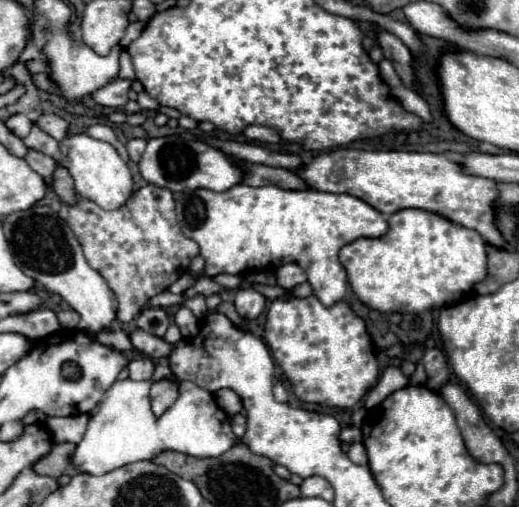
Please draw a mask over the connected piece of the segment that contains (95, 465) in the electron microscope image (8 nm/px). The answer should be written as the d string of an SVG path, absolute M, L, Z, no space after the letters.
M126 378L126 380L116 380L104 392L104 398L100 400L100 404L96 406L96 410L90 416L88 430L86 430L82 442L76 446L74 466L78 470L94 474L94 476L102 476L102 474L122 468L130 462L152 460L154 456L158 456L164 450L174 450L174 452L188 454L194 458L212 458L212 456L224 454L226 450L230 450L232 446L236 446L240 442L240 438L230 428L230 416L226 412L222 412L222 408L218 408L214 396L210 392L206 392L204 388L198 388L192 382L180 382L180 396L174 402L174 406L170 406L162 418L156 418L150 410L150 402L148 402L150 386L152 386L152 380L134 382L134 380Z

